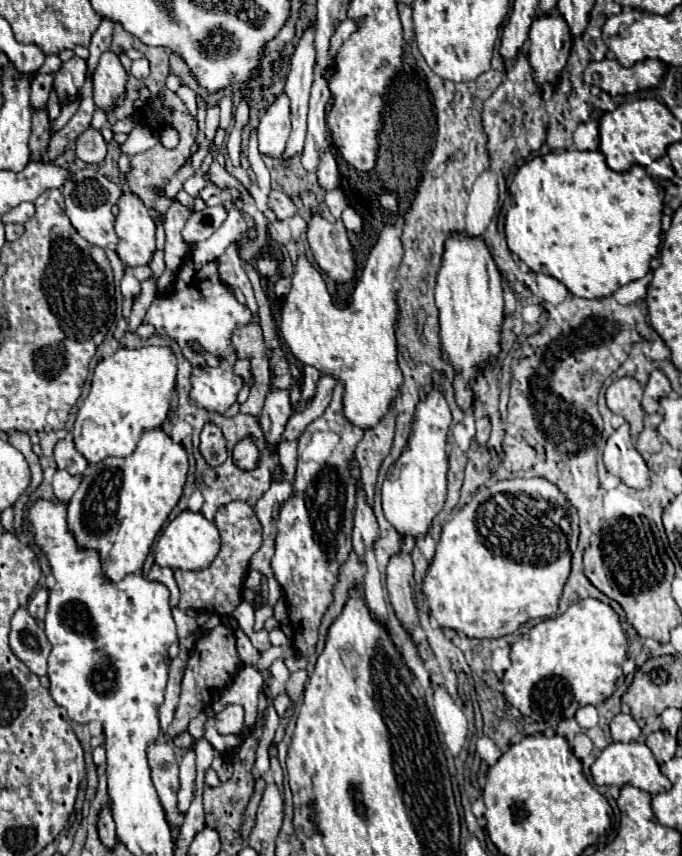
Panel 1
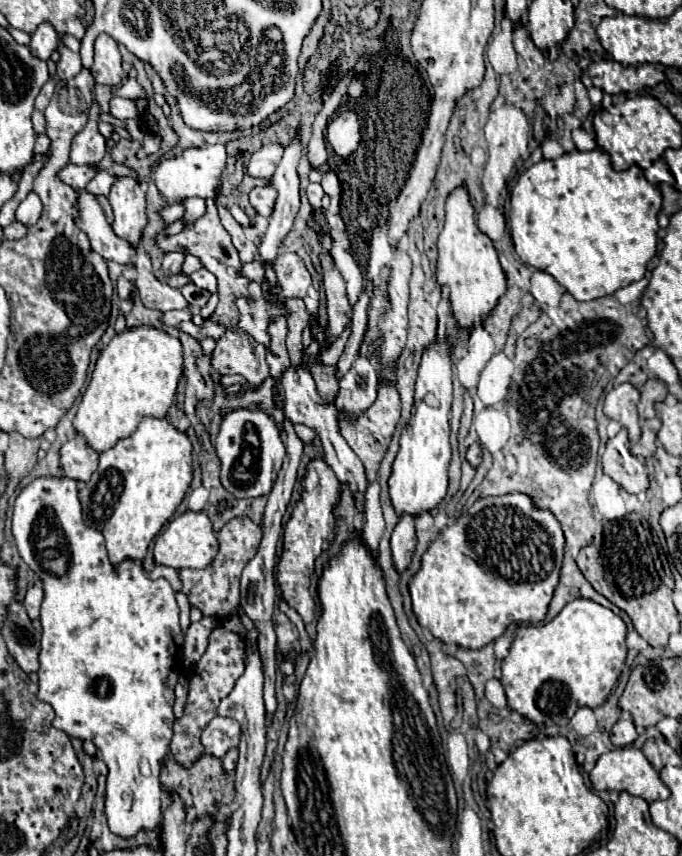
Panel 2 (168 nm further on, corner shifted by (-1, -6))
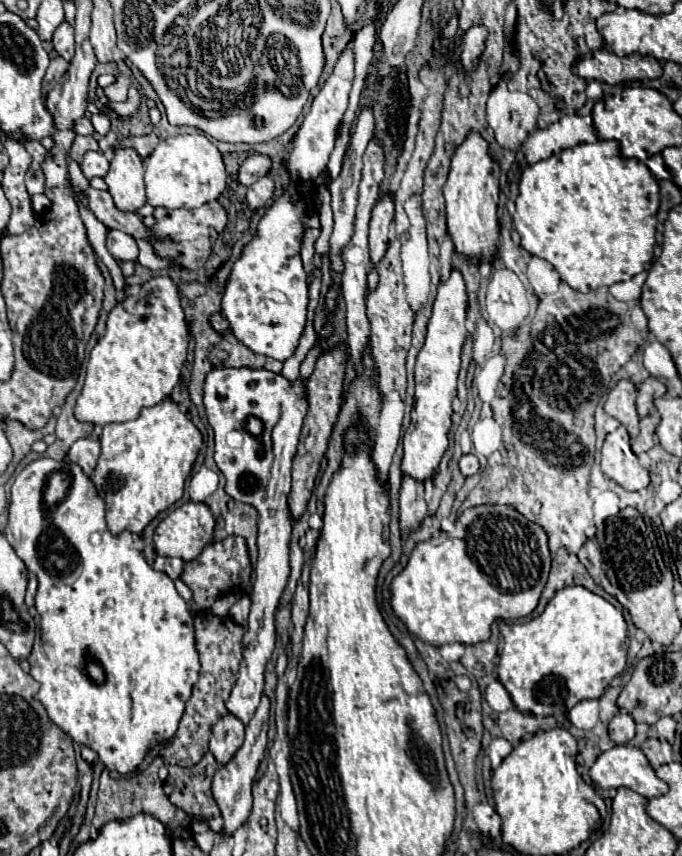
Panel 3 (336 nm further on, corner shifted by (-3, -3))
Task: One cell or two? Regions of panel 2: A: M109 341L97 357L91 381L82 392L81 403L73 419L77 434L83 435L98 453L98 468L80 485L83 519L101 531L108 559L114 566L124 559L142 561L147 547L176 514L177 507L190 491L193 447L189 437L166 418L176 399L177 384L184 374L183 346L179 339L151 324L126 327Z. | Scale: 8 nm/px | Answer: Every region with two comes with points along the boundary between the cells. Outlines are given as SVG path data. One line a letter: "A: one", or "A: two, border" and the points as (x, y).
A: two, border (165, 418), (152, 415), (145, 416), (131, 434), (121, 438), (113, 446), (98, 453)

